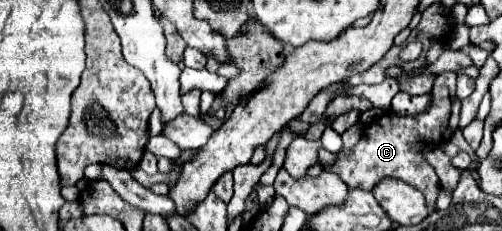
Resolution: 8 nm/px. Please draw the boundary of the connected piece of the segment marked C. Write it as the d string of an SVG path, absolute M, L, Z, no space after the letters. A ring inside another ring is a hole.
M444 72L436 80L436 88L432 92L432 106L416 116L398 116L394 112L382 114L378 120L374 120L362 134L360 144L354 148L352 156L338 158L334 166L324 166L326 170L332 170L338 174L348 188L362 188L372 190L372 186L378 182L378 178L384 178L388 174L394 174L394 178L404 180L406 184L414 186L416 190L422 190L426 205L430 212L436 208L436 198L440 190L440 180L430 164L424 162L424 158L408 146L408 142L418 144L422 148L422 142L434 142L436 138L448 140L452 132L458 128L458 116L460 116L460 100L456 98L456 74Z

